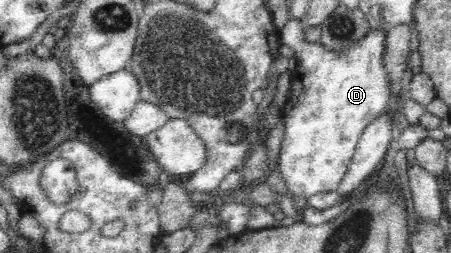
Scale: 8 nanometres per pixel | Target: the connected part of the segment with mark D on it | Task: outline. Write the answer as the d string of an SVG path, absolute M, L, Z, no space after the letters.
M293 17L280 28L280 43L288 45L295 53L295 64L298 68L292 68L292 96L286 100L286 106L282 108L282 120L286 120L286 132L280 148L280 172L286 180L286 186L290 190L290 196L278 196L278 206L284 210L284 216L298 216L294 207L294 196L314 196L320 192L336 192L340 186L340 180L344 178L350 158L354 156L356 146L363 130L388 106L388 81L387 70L383 65L384 42L386 32L370 28L364 38L350 44L344 51L330 51L324 44L308 43L304 38L303 24Z

